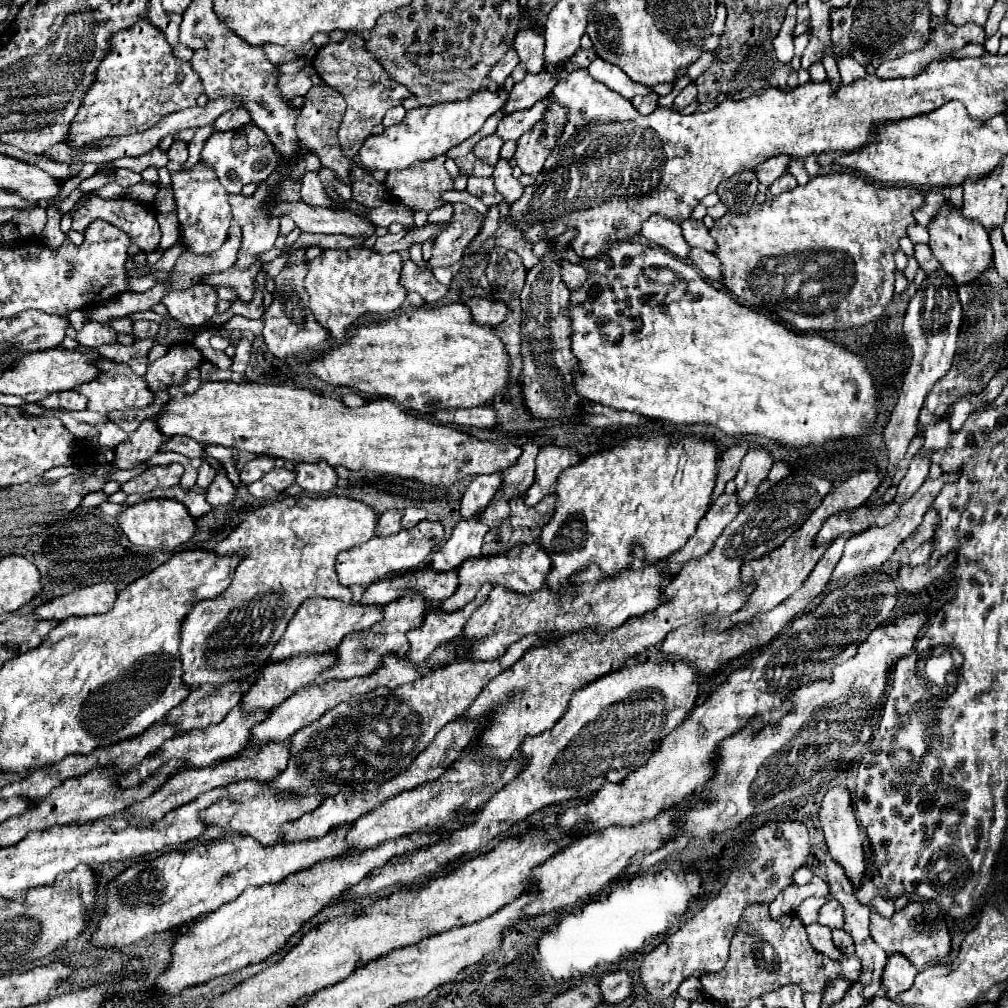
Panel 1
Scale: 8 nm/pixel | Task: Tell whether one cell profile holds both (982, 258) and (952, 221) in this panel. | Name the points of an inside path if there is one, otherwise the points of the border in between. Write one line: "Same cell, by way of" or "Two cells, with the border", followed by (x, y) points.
Same cell, by way of (971, 230)

